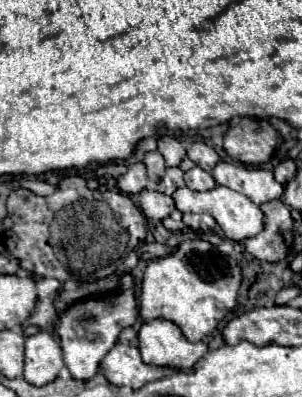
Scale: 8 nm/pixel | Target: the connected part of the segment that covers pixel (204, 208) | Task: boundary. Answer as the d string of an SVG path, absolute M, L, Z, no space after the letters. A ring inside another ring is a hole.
M216 186L214 190L208 190L208 192L192 192L190 188L180 188L180 190L174 192L172 198L176 202L176 208L182 214L186 214L186 212L206 212L206 214L214 216L214 220L218 222L218 226L222 228L226 238L230 238L234 242L248 240L248 238L260 234L260 230L264 230L264 212L260 210L260 206L254 204L244 194L234 192L230 188Z

